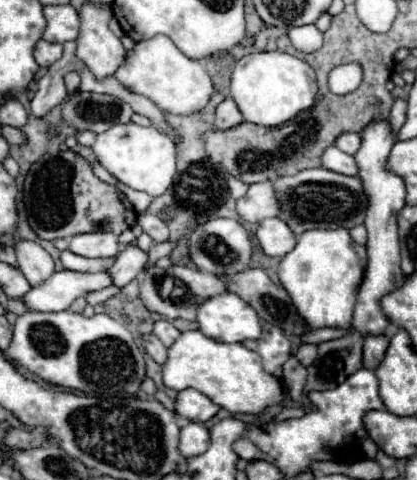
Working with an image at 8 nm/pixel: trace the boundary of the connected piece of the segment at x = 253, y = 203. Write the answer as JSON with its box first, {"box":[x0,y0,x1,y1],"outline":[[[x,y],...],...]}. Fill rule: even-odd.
{"box":[237,181,279,223],"outline":[[[271,181],[251,185],[245,197],[237,201],[237,211],[249,223],[259,223],[267,217],[277,217],[279,197],[275,197],[275,185]]]}

